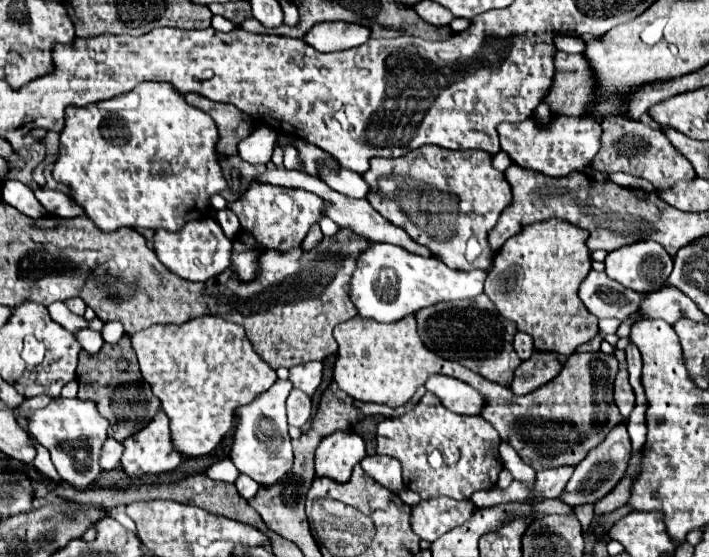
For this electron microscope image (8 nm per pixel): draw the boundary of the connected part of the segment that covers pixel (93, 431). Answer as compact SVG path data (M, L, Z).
M55 398L43 410L33 412L27 430L49 450L59 476L77 490L85 490L101 472L99 456L107 436L109 420L101 418L97 404L79 398Z

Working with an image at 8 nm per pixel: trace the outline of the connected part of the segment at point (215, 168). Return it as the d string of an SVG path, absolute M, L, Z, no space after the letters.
M141 82L141 86L133 88L129 94L119 94L117 98L109 98L109 100L97 102L93 106L85 106L85 108L67 106L67 110L65 110L65 128L61 130L61 136L59 136L59 158L53 166L53 178L63 182L69 188L69 196L83 208L83 212L93 220L93 224L105 234L109 234L113 230L119 230L123 226L151 228L151 230L165 228L169 232L177 232L177 230L181 230L181 226L185 226L185 222L189 222L193 218L209 216L209 208L211 208L209 198L213 194L219 194L221 190L229 188L227 178L225 178L225 174L219 166L215 146L217 146L217 126L215 126L213 118L209 118L209 114L189 106L185 102L185 96L177 94L177 90L173 90L173 86L169 86L169 82Z

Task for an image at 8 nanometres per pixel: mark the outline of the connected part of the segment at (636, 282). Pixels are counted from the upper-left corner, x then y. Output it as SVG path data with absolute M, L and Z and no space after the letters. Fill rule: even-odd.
M653 240L617 248L605 258L607 276L621 286L641 292L659 290L673 270L673 260L665 248Z

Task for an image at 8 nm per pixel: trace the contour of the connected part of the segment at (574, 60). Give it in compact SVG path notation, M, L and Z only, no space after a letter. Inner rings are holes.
M555 54L555 76L541 102L549 104L553 116L581 116L593 100L591 70L583 54Z

